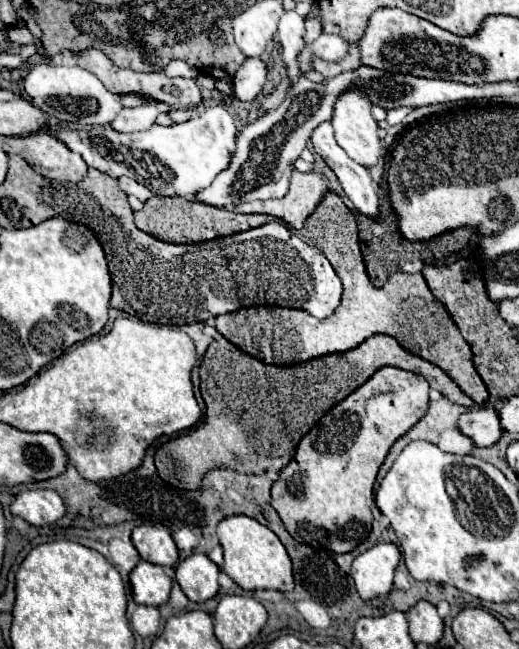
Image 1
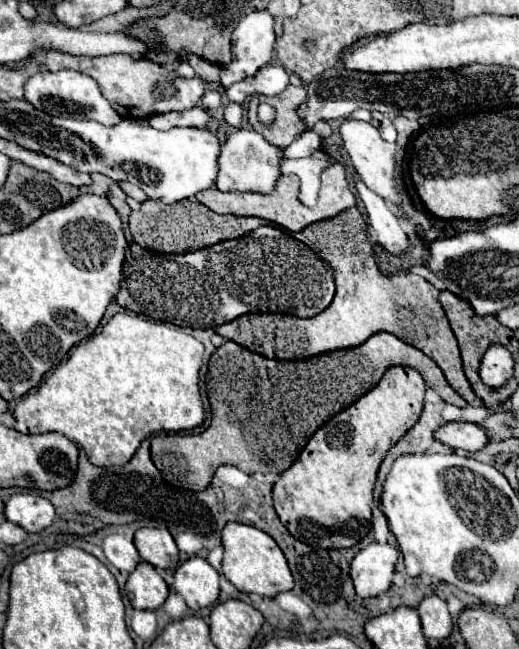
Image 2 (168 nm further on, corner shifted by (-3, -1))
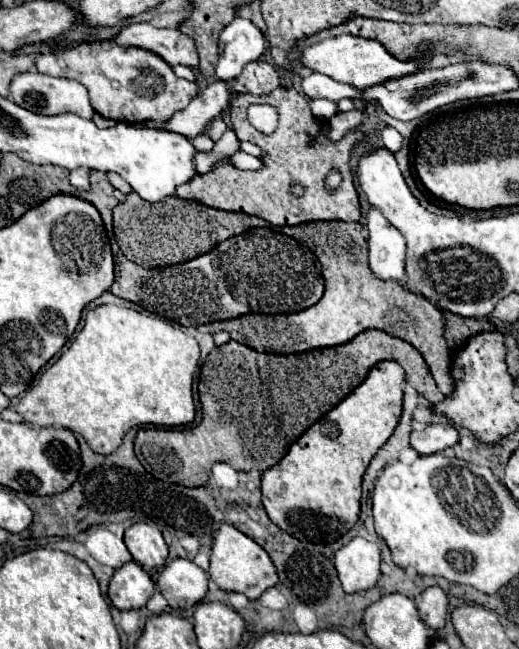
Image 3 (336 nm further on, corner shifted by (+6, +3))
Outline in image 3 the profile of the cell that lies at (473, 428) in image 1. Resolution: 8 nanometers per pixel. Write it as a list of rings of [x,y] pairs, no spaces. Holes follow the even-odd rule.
[[[430,424],[410,434],[410,446],[422,456],[438,454],[454,444],[458,444],[458,432],[452,424]]]

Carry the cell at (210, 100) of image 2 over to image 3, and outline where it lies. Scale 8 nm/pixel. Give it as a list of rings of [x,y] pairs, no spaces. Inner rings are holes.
[[[234,18],[220,34],[220,62],[216,76],[234,80],[248,62],[258,60],[266,50],[266,38],[246,18]]]

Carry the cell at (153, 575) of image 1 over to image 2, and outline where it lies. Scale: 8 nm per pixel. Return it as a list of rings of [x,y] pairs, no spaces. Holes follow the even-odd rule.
[[[141,562],[131,574],[125,584],[125,592],[131,600],[131,606],[137,610],[157,610],[163,606],[169,594],[169,586],[157,574],[157,570]]]

